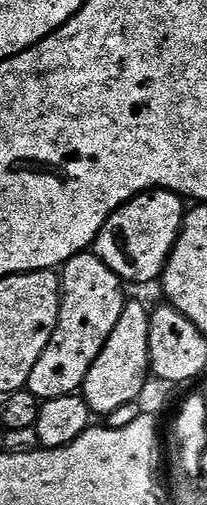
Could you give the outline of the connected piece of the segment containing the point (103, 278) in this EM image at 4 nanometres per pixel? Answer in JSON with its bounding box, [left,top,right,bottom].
[25,251,128,402]

